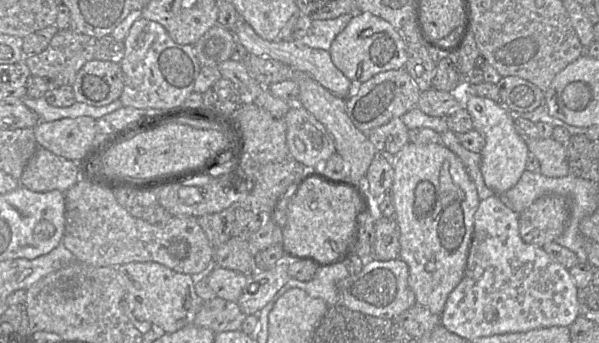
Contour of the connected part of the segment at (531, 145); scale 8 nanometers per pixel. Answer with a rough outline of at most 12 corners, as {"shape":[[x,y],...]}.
{"shape":[[549,138],[525,140],[529,155],[540,163],[547,177],[570,174],[565,146]]}

